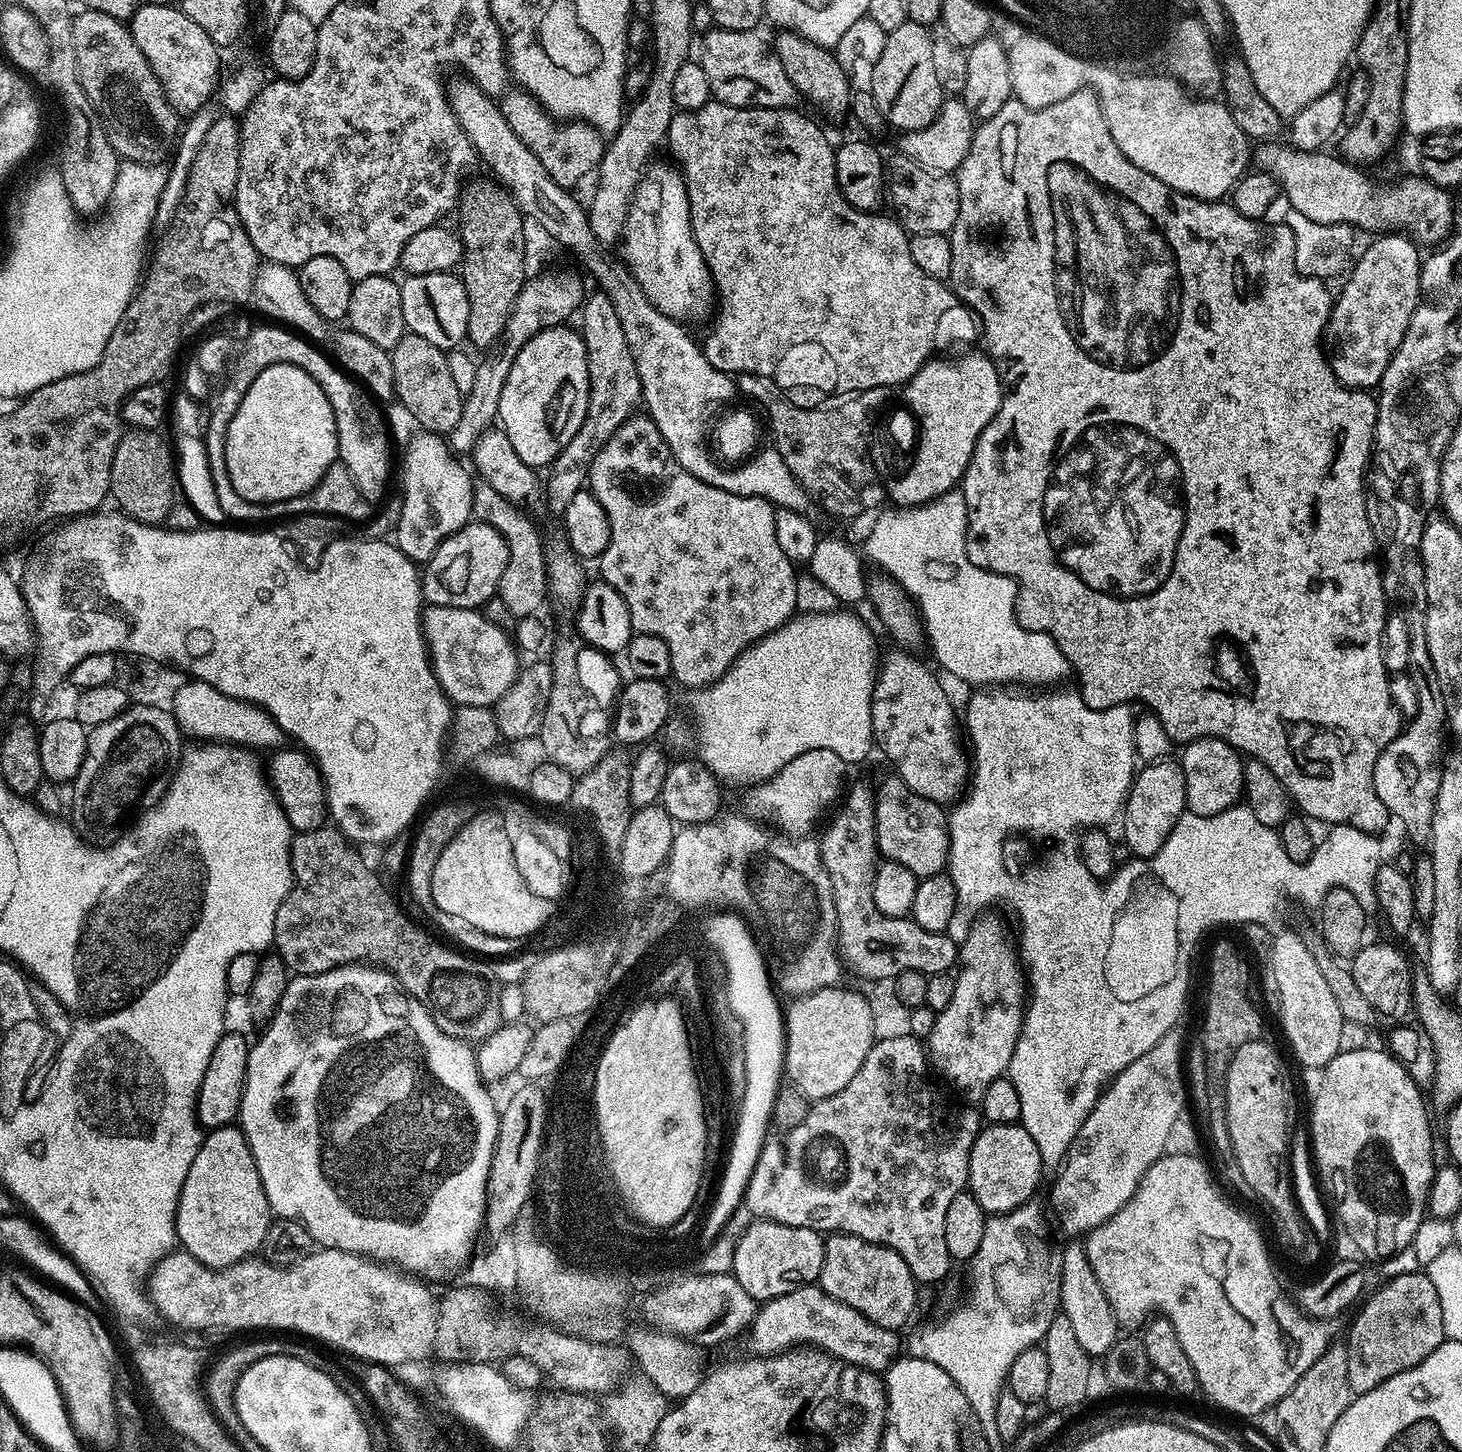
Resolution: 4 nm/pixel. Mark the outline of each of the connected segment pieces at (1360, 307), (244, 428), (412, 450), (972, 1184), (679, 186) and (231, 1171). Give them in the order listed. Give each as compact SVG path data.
M1380 234L1373 240L1357 260L1344 293L1335 297L1327 326L1340 351L1340 356L1331 357L1332 369L1342 384L1357 390L1379 389L1382 374L1386 374L1414 310L1422 303L1421 249L1404 234Z
M293 364L272 365L263 370L242 398L226 434L226 470L237 494L251 504L277 504L307 496L337 460L336 419L326 394L322 394L322 386Z
M423 430L417 433L404 452L404 465L398 468L404 501L400 504L400 521L396 524L394 543L409 560L427 562L445 538L453 536L473 519L474 480L469 469L464 469L456 461L459 460L457 453L452 451L443 435Z
M988 1124L981 1127L970 1150L967 1191L971 1192L985 1214L1007 1214L1025 1206L1040 1180L1040 1155L1036 1153L1034 1138L1023 1124Z
M652 162L641 172L640 180L636 183L636 189L632 195L632 201L626 210L625 216L628 217L623 217L622 220L624 225L622 263L653 307L674 321L689 322L688 320L696 320L711 310L712 296L714 300L714 285L712 272L708 269L706 258L692 233L688 188L684 184L681 169L675 163L672 164L654 164Z
M236 1126L211 1129L201 1142L198 1154L194 1154L194 1162L190 1162L190 1174L186 1174L186 1182L180 1195L176 1211L176 1237L179 1247L184 1247L188 1251L185 1253L191 1259L205 1264L207 1268L225 1268L239 1260L249 1259L263 1249L266 1230L273 1219L272 1207L266 1198L254 1154L244 1133Z

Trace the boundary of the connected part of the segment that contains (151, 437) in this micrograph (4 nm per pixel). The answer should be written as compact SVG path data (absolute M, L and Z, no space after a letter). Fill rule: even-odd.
M133 428L125 431L114 450L114 458L110 466L111 499L113 501L116 499L120 503L117 504L119 511L123 512L125 516L131 516L132 519L143 524L159 525L161 522L167 521L170 506L178 496L174 448L171 443L167 444L160 435L159 431L151 428Z

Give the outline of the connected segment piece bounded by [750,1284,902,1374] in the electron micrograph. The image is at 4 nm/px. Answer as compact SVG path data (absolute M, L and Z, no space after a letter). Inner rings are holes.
M807 1284L805 1288L767 1301L750 1329L752 1344L756 1347L753 1349L757 1353L771 1354L791 1346L811 1346L845 1364L877 1374L887 1373L901 1359L900 1335L897 1329L878 1326L870 1322L870 1318L858 1314L858 1310L830 1298L816 1284Z

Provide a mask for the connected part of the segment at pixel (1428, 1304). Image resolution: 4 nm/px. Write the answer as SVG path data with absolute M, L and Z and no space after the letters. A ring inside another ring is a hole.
M1423 1271L1404 1272L1394 1277L1382 1292L1365 1304L1348 1328L1346 1374L1350 1378L1350 1390L1354 1394L1374 1390L1374 1386L1386 1382L1386 1378L1394 1378L1394 1374L1418 1366L1418 1362L1425 1360L1444 1341L1441 1303L1427 1274Z

